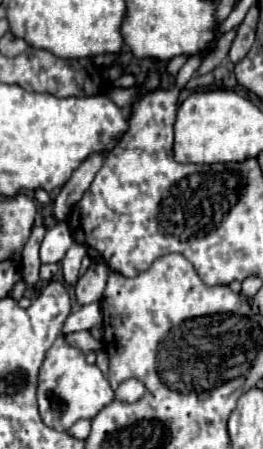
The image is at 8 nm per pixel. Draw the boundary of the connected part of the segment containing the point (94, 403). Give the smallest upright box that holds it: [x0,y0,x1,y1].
[37,337,115,431]

